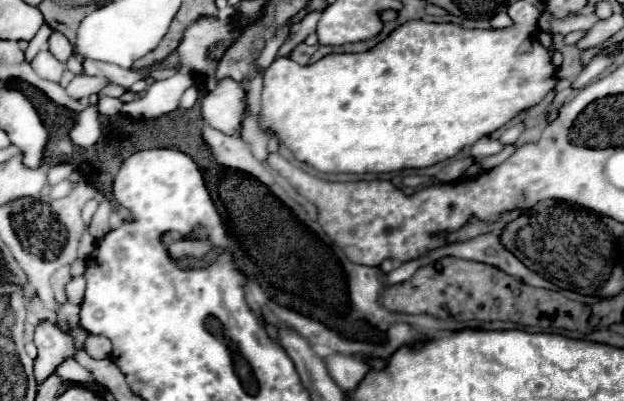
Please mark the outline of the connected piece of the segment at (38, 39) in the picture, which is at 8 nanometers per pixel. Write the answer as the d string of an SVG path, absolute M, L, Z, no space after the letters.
M45 24L45 26L41 28L41 32L39 32L31 42L29 42L29 48L25 50L25 58L27 58L29 62L31 62L31 60L33 60L33 56L35 56L35 54L45 46L45 44L47 44L47 38L49 38L49 34L51 34L51 32L53 32L53 30Z

